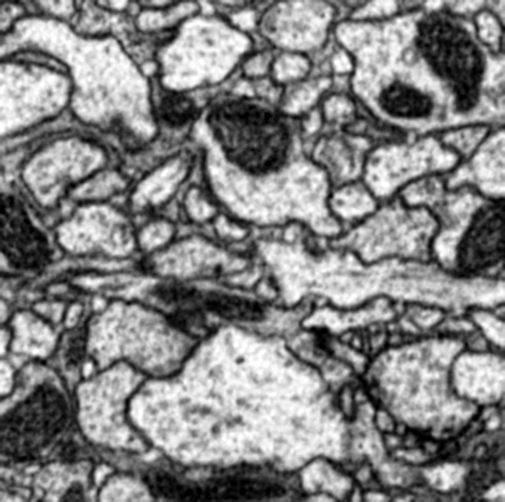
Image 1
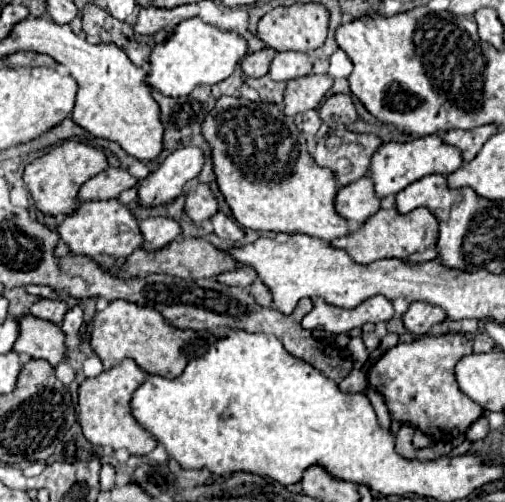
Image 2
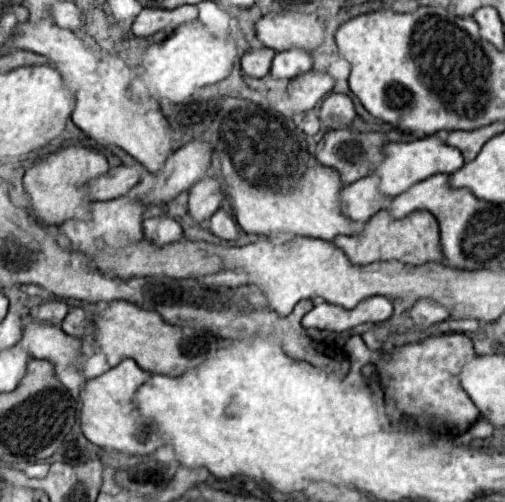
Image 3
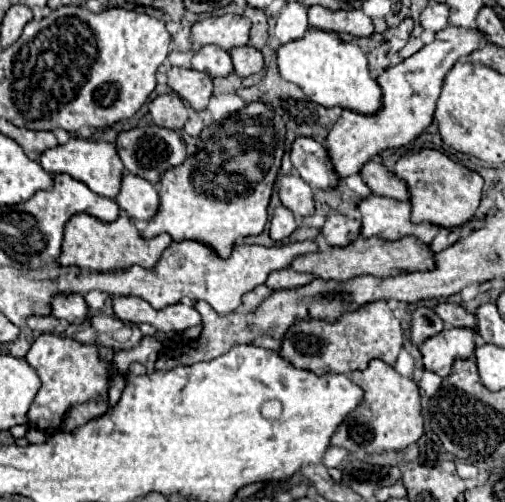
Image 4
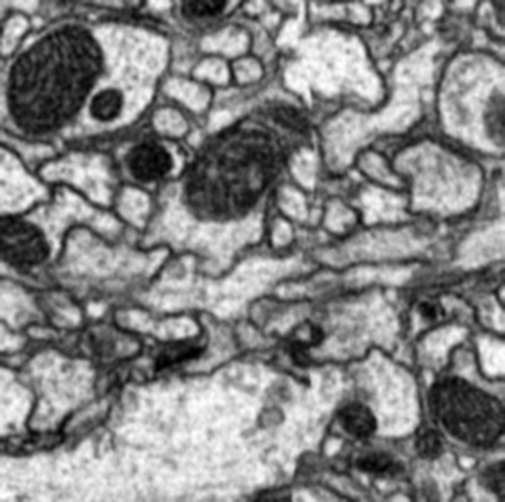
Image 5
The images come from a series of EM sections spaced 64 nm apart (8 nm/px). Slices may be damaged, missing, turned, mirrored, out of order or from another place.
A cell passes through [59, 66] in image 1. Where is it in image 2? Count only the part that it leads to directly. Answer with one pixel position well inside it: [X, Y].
[19, 59]

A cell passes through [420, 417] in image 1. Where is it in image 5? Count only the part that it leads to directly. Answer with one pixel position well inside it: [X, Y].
[62, 383]

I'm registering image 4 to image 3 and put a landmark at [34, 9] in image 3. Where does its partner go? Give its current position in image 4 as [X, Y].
[470, 9]

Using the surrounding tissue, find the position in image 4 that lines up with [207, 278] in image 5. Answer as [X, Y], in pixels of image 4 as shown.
[207, 268]

